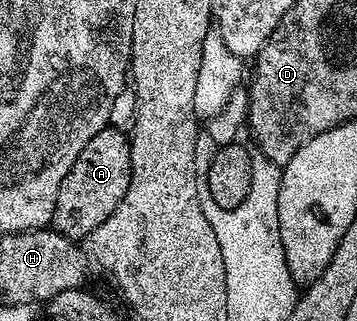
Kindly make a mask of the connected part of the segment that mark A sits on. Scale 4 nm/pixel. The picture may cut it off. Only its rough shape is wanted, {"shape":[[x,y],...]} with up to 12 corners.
{"shape":[[107,125],[59,188],[52,229],[85,240],[131,184],[130,135]]}

